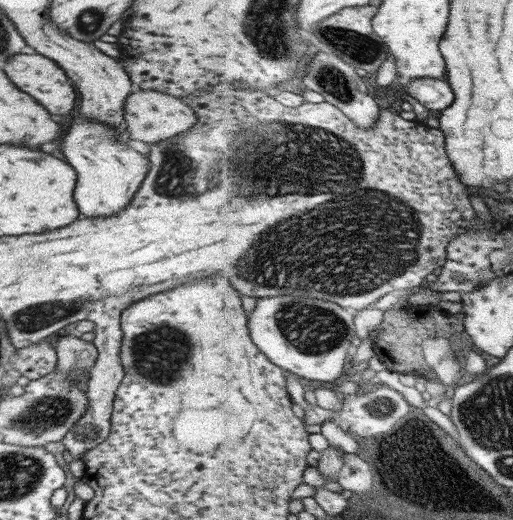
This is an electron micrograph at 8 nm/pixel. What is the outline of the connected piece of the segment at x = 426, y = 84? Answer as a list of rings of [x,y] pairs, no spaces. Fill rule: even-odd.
[[[421,77],[421,79],[415,79],[409,83],[407,91],[426,108],[439,112],[448,108],[456,98],[453,88],[445,78]]]

